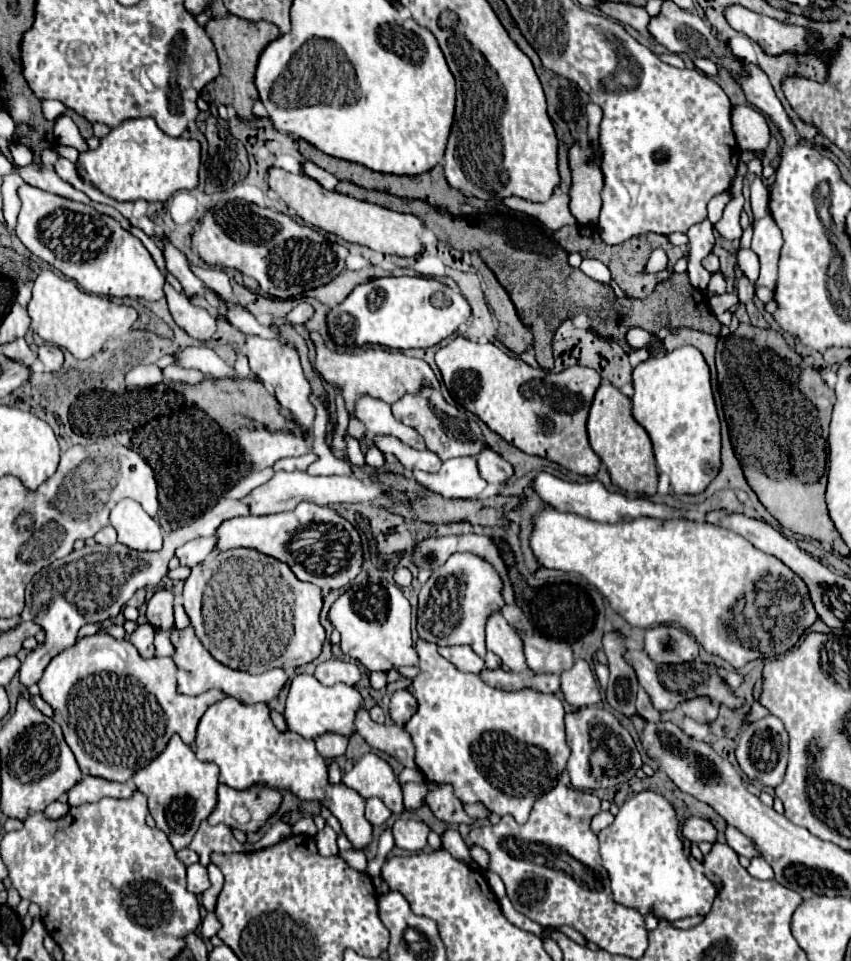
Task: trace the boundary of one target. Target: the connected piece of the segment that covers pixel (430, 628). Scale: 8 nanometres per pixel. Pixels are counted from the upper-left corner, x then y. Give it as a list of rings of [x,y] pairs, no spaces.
[[[471,553],[451,555],[447,559],[447,563],[437,567],[431,573],[431,577],[427,579],[427,583],[421,587],[419,611],[417,611],[419,637],[425,641],[431,641],[431,643],[437,643],[441,647],[445,647],[445,645],[471,645],[473,651],[483,657],[487,653],[485,651],[485,623],[493,611],[501,611],[501,607],[505,605],[499,591],[501,591],[501,579],[499,579],[497,571],[487,561],[483,561],[481,557],[471,555]]]

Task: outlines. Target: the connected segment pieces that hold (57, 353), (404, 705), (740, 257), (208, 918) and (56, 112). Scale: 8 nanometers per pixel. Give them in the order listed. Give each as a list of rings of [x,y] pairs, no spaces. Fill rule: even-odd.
[[[43,345],[39,347],[39,359],[45,367],[47,373],[53,373],[53,371],[59,371],[63,367],[63,351],[59,347],[53,347],[53,345]]]
[[[395,691],[389,703],[389,715],[397,725],[405,725],[417,711],[417,701],[409,691]]]
[[[739,249],[737,253],[737,261],[741,271],[751,279],[751,283],[755,283],[759,279],[759,259],[751,249]]]
[[[207,913],[205,915],[205,919],[203,919],[203,923],[201,923],[201,935],[203,937],[213,937],[213,935],[217,935],[217,931],[221,929],[221,923],[217,921],[217,917],[215,917],[215,913]]]
[[[43,101],[43,113],[49,121],[55,121],[63,111],[65,111],[65,107],[59,101]]]

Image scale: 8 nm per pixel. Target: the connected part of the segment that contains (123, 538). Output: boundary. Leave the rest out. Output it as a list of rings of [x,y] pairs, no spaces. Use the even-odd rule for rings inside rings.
[[[123,499],[111,511],[109,523],[119,535],[119,543],[137,551],[159,551],[163,533],[159,523],[149,517],[133,499]]]

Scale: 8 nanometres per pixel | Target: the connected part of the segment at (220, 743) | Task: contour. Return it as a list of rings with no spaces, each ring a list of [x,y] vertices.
[[[225,697],[211,705],[199,721],[195,753],[201,761],[217,763],[221,769],[219,781],[233,789],[247,789],[255,783],[263,783],[271,789],[291,791],[301,801],[317,801],[339,819],[345,835],[357,849],[369,847],[371,823],[363,817],[365,799],[343,783],[329,783],[327,763],[317,753],[315,741],[303,739],[291,731],[277,731],[265,703],[243,705],[237,699]]]

